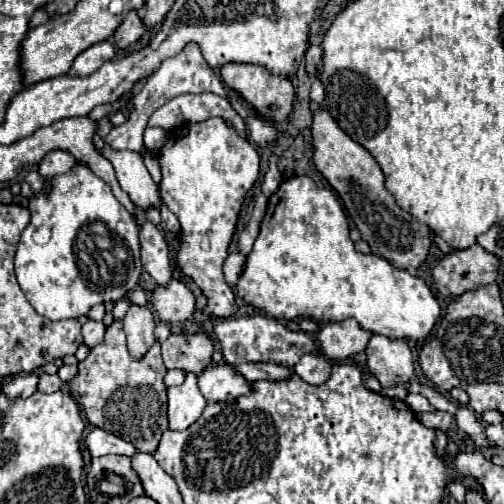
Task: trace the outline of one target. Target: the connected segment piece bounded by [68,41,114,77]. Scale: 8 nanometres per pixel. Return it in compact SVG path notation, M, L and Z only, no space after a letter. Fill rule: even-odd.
M100 41L88 49L84 49L72 63L68 75L76 75L76 77L88 77L92 75L102 63L106 63L108 59L114 57L114 47L110 41Z

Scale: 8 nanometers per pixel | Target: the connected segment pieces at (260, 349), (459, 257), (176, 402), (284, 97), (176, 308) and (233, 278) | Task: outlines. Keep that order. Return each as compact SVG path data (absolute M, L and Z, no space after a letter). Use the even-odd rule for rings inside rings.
M254 315L254 317L230 317L218 321L214 329L218 341L222 343L224 359L230 365L240 365L246 361L266 361L266 363L278 363L284 367L294 367L302 355L318 351L314 345L314 339L310 333L304 331L290 331L282 323L278 323L272 317L266 315Z
M476 243L464 251L452 251L446 255L434 267L432 277L441 296L457 297L476 285L492 283L498 277L498 265L498 257Z
M188 373L186 381L178 387L168 387L168 421L172 431L188 429L204 411L206 399L198 389L198 379Z
M228 63L224 67L220 67L220 75L226 87L234 89L236 93L240 93L254 109L256 113L274 125L282 125L288 115L292 113L292 101L294 101L294 87L290 81L286 81L284 77L272 77L270 71L262 65L242 65L242 63Z
M170 279L166 287L156 285L152 289L150 307L160 321L182 323L194 315L196 299L182 281Z
M238 251L230 253L226 257L226 261L224 261L224 279L226 279L226 283L230 287L234 287L238 283L238 277L240 277L240 273L244 269L244 261L246 261L246 257L242 253L238 253Z

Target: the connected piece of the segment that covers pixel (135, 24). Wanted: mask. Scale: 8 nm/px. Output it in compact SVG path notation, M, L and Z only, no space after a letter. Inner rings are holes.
M130 11L130 13L126 15L124 23L122 23L122 25L116 29L116 33L112 35L114 45L120 47L120 49L126 49L126 47L130 47L132 43L136 43L136 41L144 35L144 31L146 31L146 27L144 27L144 23L140 21L140 17L136 15L136 11Z

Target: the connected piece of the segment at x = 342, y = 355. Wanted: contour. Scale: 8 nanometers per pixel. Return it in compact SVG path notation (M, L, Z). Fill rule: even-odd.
M356 319L328 323L318 333L320 349L328 359L348 359L356 353L362 353L370 337L372 333L362 329Z

